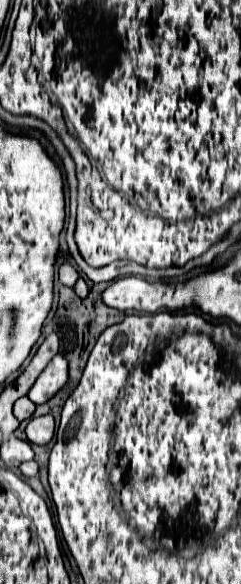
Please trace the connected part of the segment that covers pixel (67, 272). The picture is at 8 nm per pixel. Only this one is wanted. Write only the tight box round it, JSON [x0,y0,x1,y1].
[59,263,79,287]

